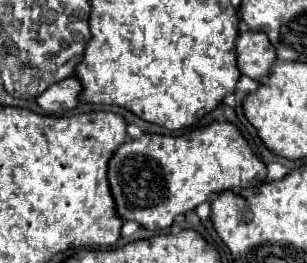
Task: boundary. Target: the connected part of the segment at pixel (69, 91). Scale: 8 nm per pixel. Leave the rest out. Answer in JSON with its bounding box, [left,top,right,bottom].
[35,77,81,115]

